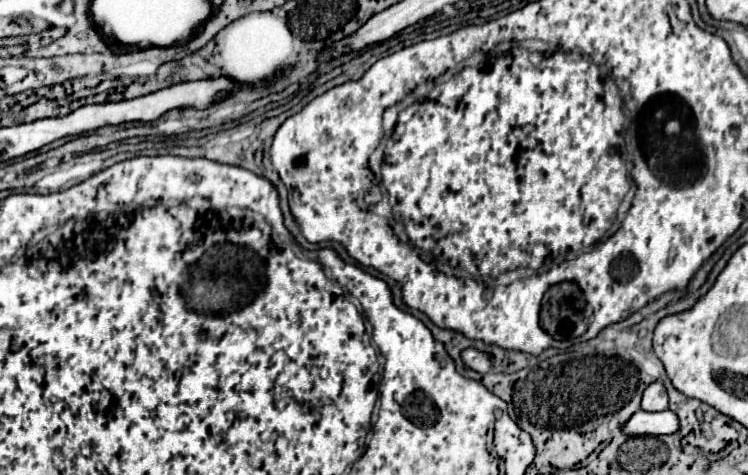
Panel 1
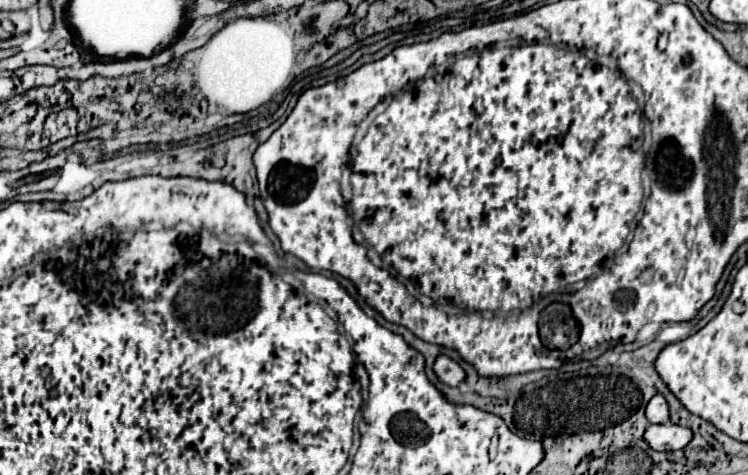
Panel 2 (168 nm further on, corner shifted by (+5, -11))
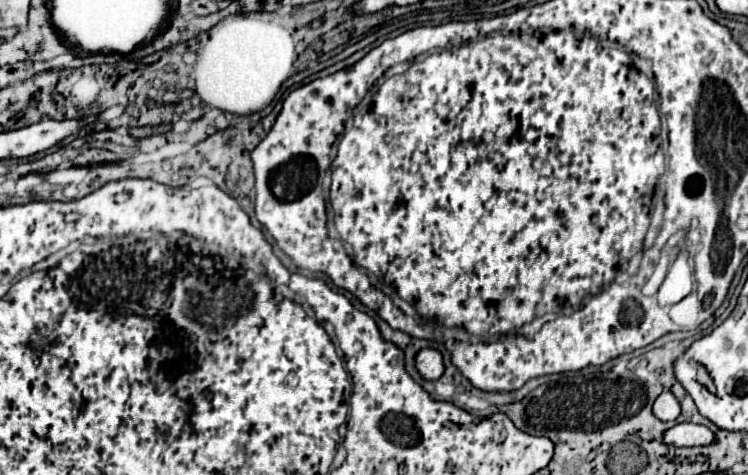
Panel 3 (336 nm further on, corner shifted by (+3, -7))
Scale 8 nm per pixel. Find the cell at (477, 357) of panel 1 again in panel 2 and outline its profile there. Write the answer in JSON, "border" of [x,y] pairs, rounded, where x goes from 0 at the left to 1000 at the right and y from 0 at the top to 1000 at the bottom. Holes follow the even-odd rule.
{"border":[[[590,747],[582,760],[582,773],[579,777],[582,777],[587,802],[592,802],[592,806],[598,806],[603,815],[614,815],[624,798],[619,773],[614,764],[608,764],[603,752],[595,752],[595,747]]]}

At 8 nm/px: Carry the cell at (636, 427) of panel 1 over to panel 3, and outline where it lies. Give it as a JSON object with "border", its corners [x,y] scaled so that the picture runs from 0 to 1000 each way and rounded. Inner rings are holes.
{"border":[[[908,891],[889,907],[886,928],[892,937],[905,937],[905,941],[929,941],[929,937],[948,937],[956,933],[956,916],[943,899],[943,895],[929,895],[929,891]]]}

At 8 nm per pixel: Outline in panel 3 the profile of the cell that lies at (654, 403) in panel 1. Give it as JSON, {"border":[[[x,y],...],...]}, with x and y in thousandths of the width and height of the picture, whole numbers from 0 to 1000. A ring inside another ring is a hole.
{"border":[[[886,823],[873,853],[873,869],[884,886],[902,886],[910,874],[910,853],[897,823]]]}

